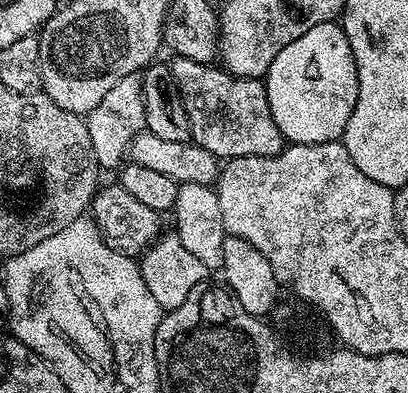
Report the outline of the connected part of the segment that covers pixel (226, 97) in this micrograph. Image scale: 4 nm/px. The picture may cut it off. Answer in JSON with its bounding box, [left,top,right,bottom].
[169,57,285,160]

